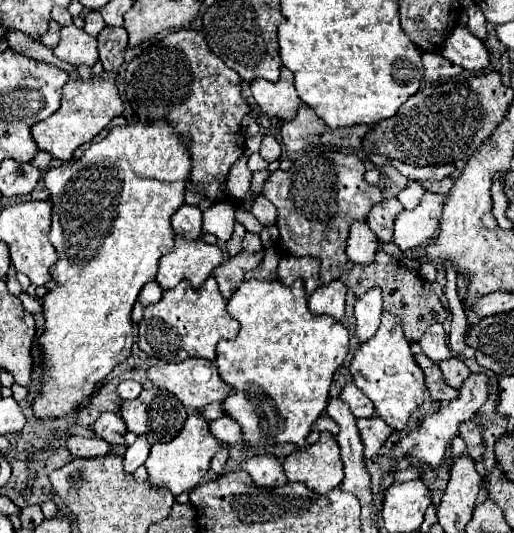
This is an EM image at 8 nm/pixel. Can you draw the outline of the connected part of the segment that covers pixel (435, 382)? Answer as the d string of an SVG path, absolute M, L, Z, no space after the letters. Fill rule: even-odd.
M412 344L410 350L412 350L412 356L414 356L416 364L418 364L418 366L422 368L422 372L426 374L426 388L428 388L428 392L430 392L430 398L432 398L432 400L438 400L438 402L444 402L444 400L450 402L452 398L456 398L458 390L454 390L454 388L450 388L448 384L444 384L444 378L442 378L442 374L440 374L440 368L436 366L436 362L432 362L428 356L422 354L420 344Z

